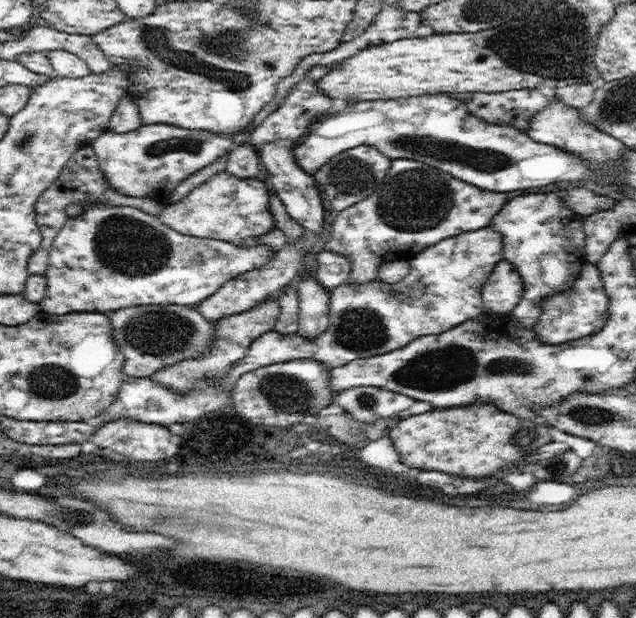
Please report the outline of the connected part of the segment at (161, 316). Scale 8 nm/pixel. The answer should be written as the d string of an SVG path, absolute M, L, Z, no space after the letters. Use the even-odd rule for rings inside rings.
M138 305L129 306L109 314L113 337L124 353L123 372L132 378L149 377L160 368L189 358L198 358L209 351L215 339L215 323L204 318L194 305Z

